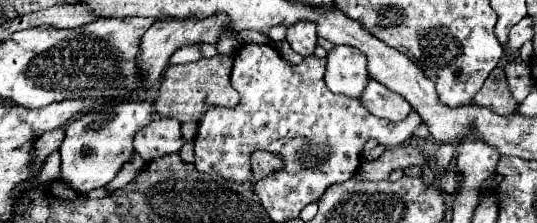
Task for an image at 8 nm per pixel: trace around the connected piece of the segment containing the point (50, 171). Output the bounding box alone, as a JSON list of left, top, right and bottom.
[36,152,60,180]

